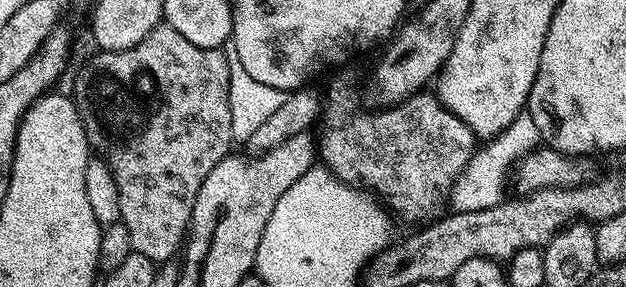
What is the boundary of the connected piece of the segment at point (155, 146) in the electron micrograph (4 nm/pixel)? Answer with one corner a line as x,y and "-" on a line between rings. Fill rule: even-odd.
161,22
157,28
150,30
150,34
146,34
146,38
142,38
142,42
138,42
138,46
130,46
130,50
97,51
92,59
77,71
81,72
75,73
74,76
74,99
84,133
88,139
88,147
95,151
97,148
100,151
97,153
110,166
110,170
114,174
114,182
118,186
119,223
124,224
130,234
130,246
133,252
142,254
154,262
168,262
175,257
172,256
175,252
177,255
186,239
188,223
192,220
194,198
198,198
198,190
202,186
202,182
206,182
206,174
210,174
210,170
214,170
214,166
218,166
218,162
222,162
222,158
229,155
231,148
228,147
233,147
234,144
230,126
229,57
223,56
222,53
224,52
220,48
203,48
194,45
171,25

